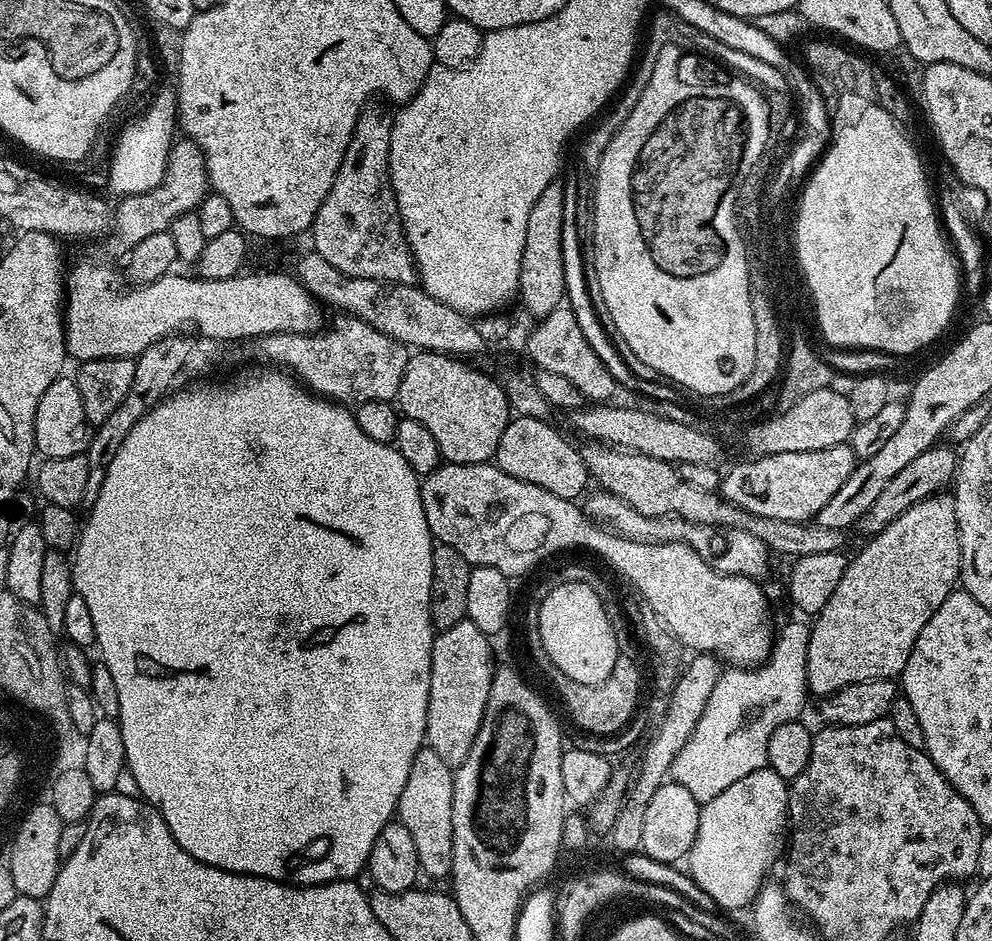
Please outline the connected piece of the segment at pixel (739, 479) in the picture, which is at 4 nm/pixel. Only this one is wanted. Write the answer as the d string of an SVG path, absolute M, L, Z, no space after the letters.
M849 443L830 446L826 450L806 450L798 454L770 454L756 456L736 464L723 473L719 495L734 507L764 518L778 518L785 522L811 521L838 494L842 482L850 478L858 459Z

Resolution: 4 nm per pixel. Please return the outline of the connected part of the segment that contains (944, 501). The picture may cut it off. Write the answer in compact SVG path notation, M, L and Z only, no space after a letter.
M954 495L927 496L922 502L910 506L866 544L856 557L853 555L849 559L842 582L838 582L834 594L830 594L830 602L826 602L811 621L806 678L813 697L829 696L854 682L886 680L903 673L922 627L957 587L960 578L960 543Z

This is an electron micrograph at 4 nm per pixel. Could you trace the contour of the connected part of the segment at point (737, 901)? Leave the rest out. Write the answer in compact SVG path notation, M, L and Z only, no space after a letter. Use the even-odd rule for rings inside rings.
M765 766L754 770L754 774L746 774L746 778L738 778L734 786L726 786L726 790L718 794L718 798L703 801L698 818L698 832L694 846L686 857L686 868L693 882L721 909L747 909L764 887L764 875L768 868L775 866L779 856L781 859L786 848L786 829L789 827L788 785L789 781L774 774L770 766Z

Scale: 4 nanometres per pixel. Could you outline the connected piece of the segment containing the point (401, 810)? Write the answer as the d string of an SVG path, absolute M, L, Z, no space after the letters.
M422 747L414 754L414 763L410 766L410 774L406 778L406 786L402 789L402 798L398 798L396 816L406 830L410 830L410 838L414 842L414 850L418 850L418 862L421 873L432 880L451 877L452 859L454 858L454 818L452 803L454 802L454 769L446 766L438 754L430 747Z

